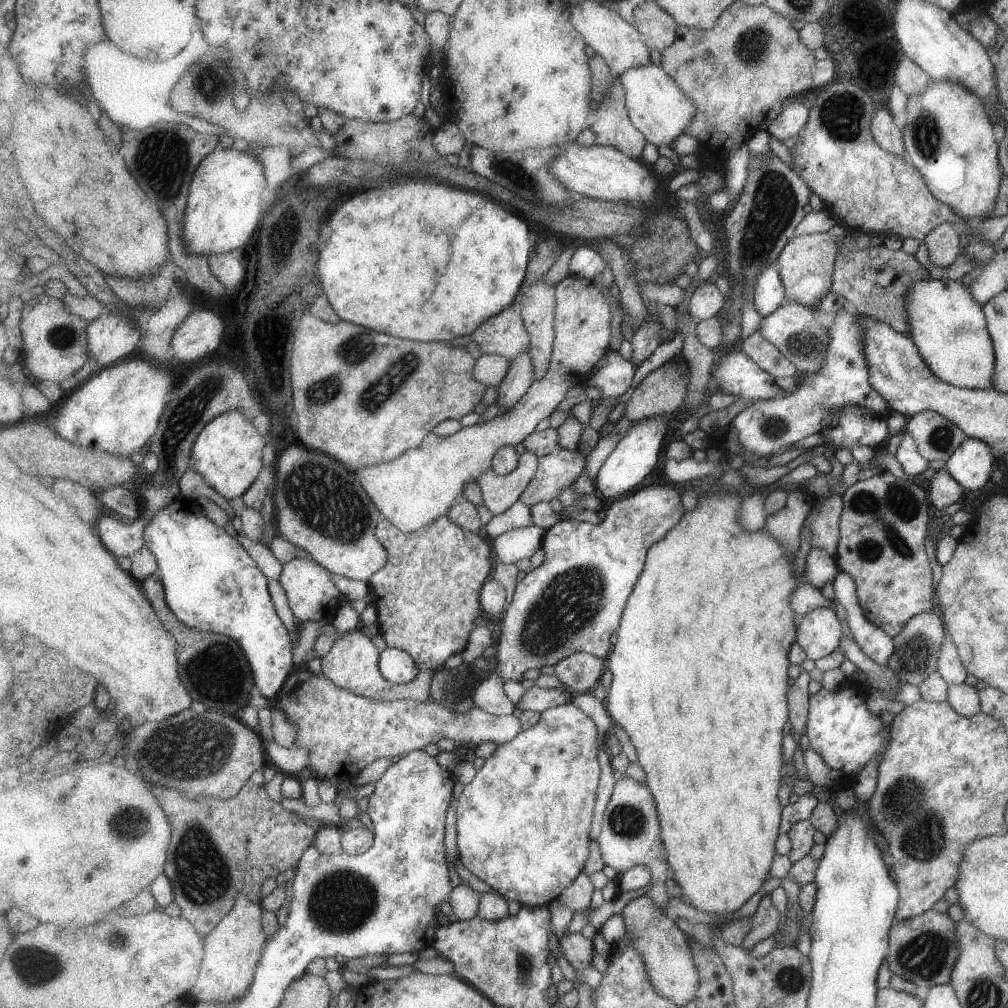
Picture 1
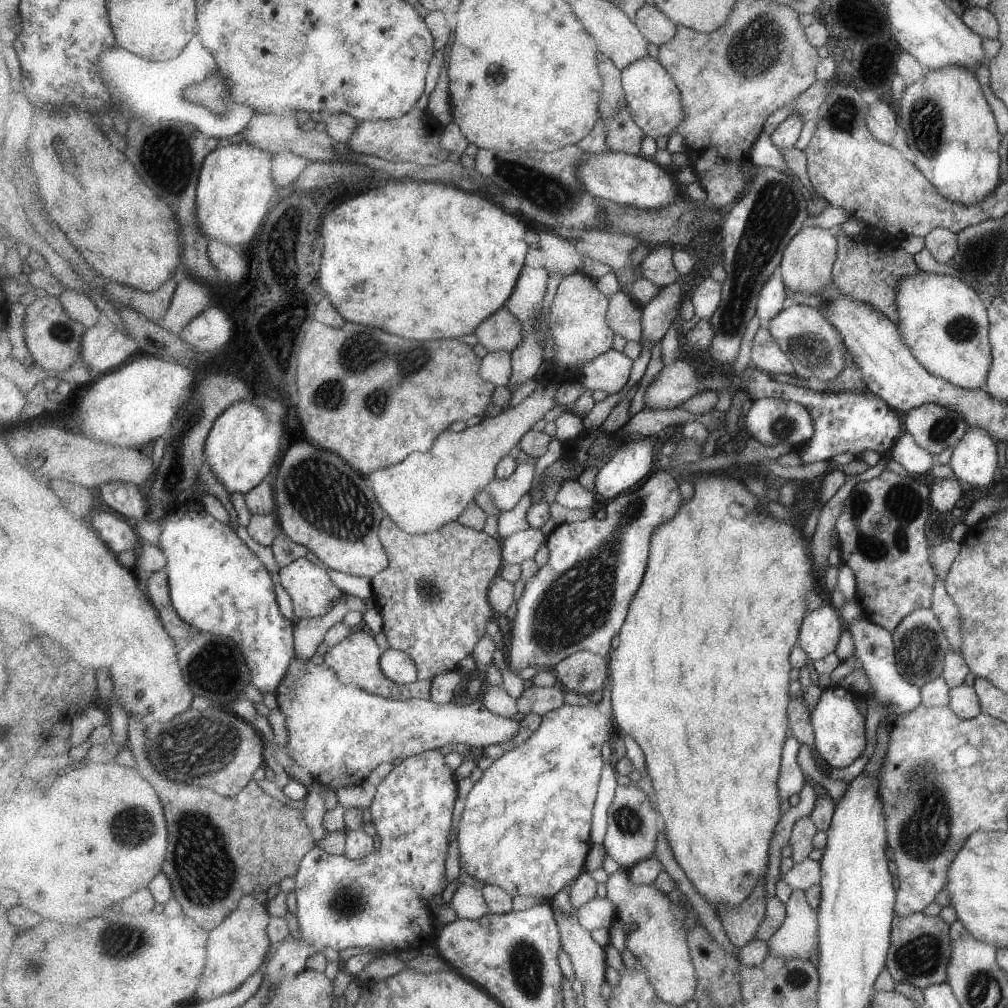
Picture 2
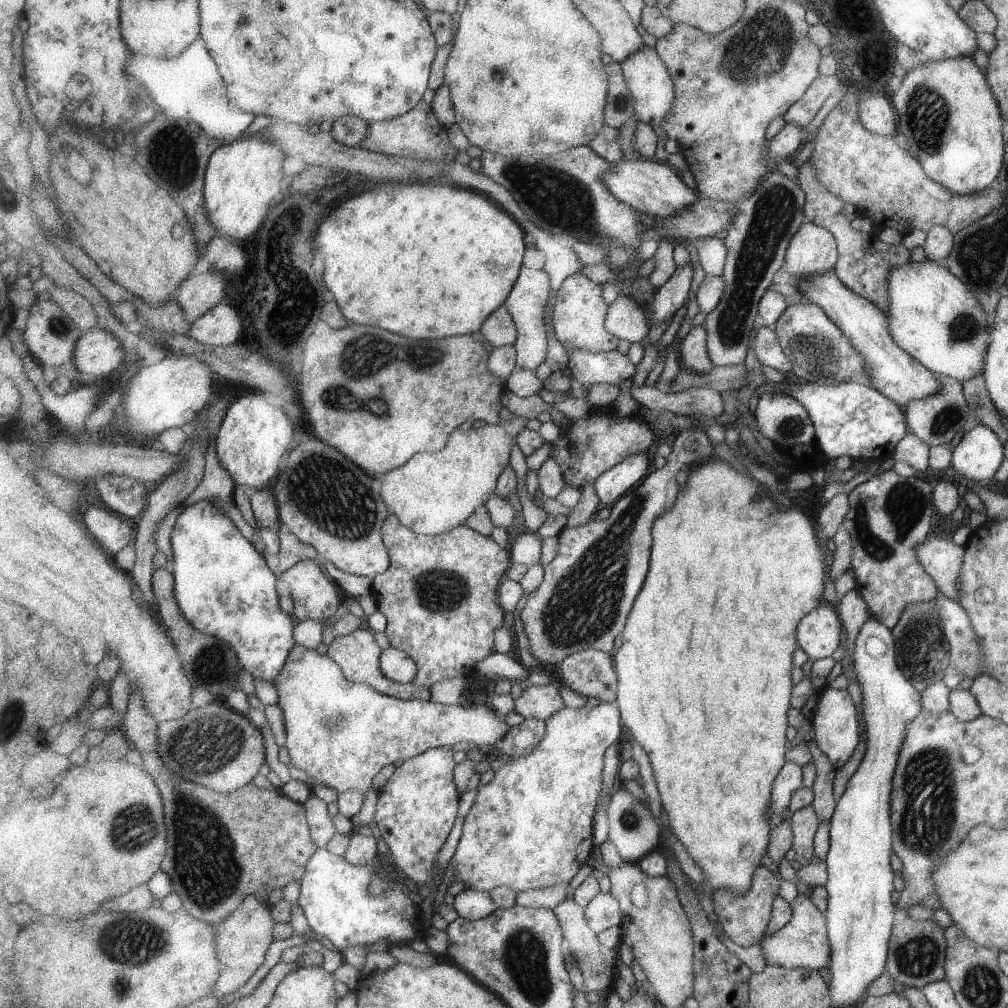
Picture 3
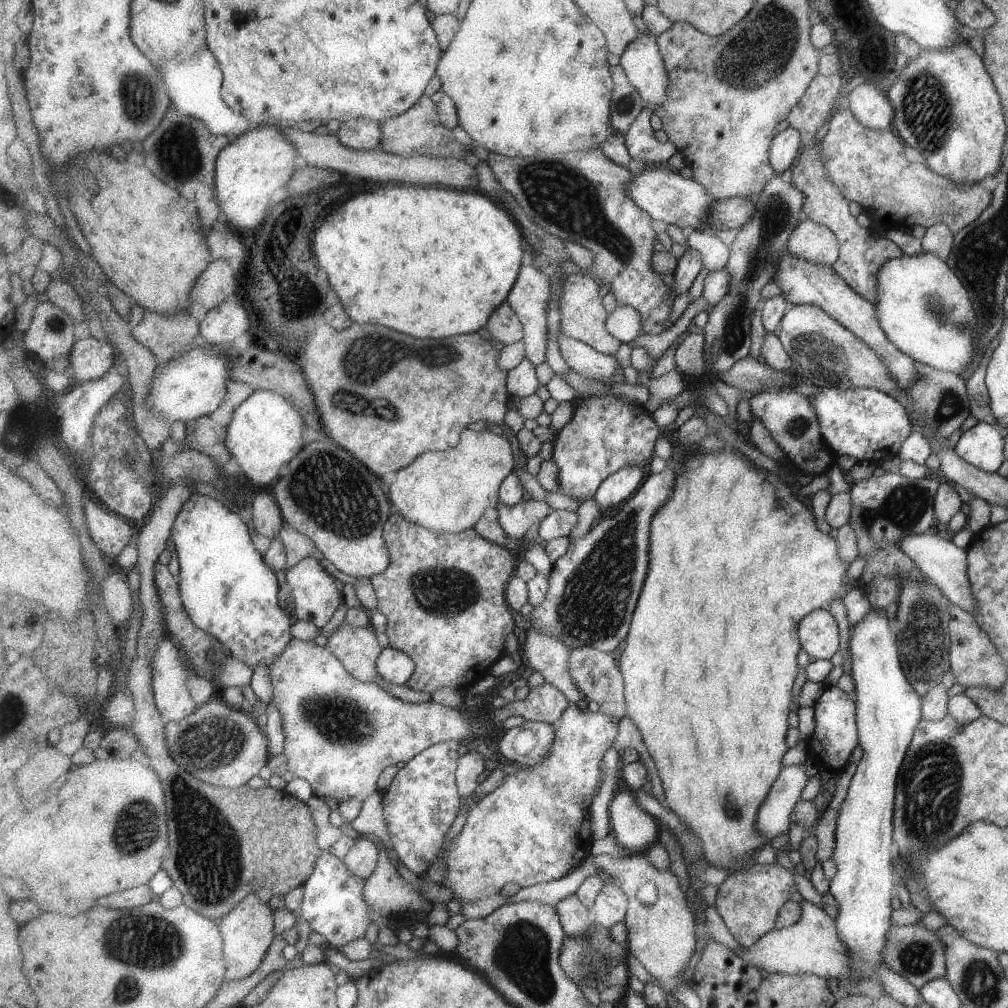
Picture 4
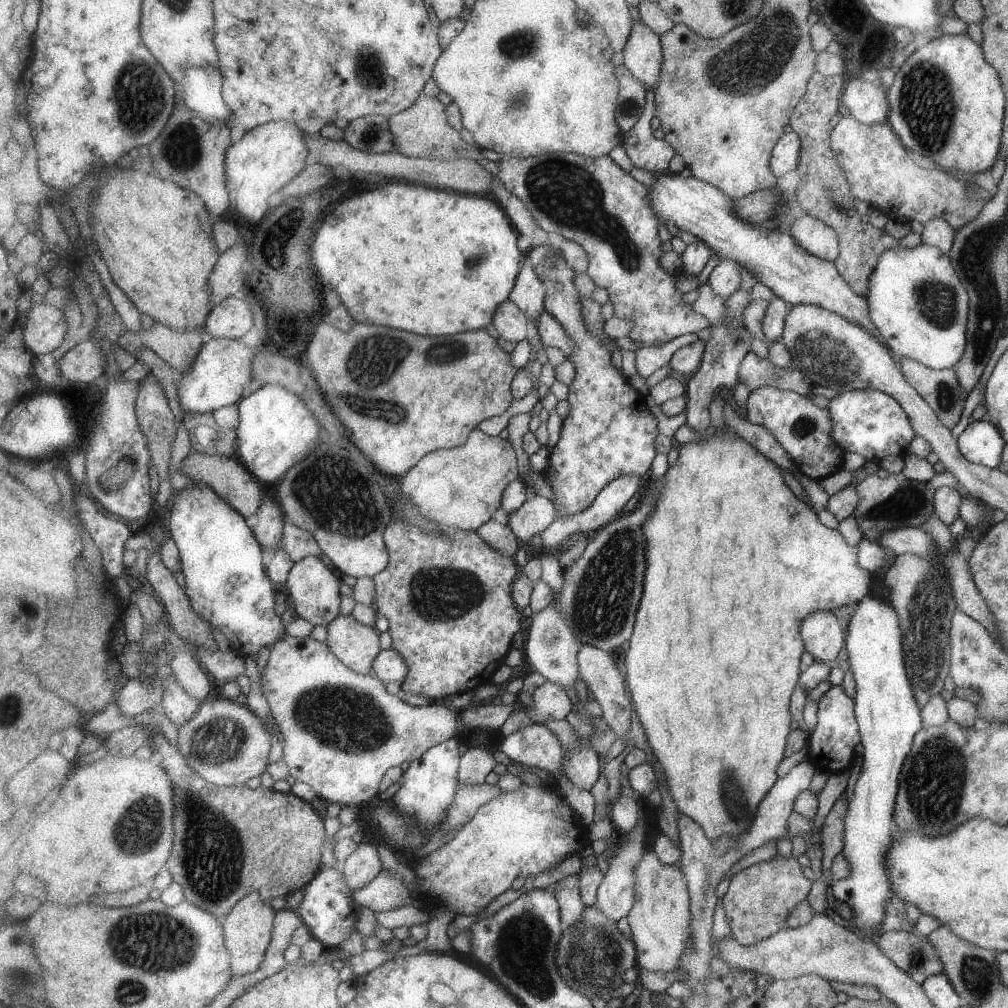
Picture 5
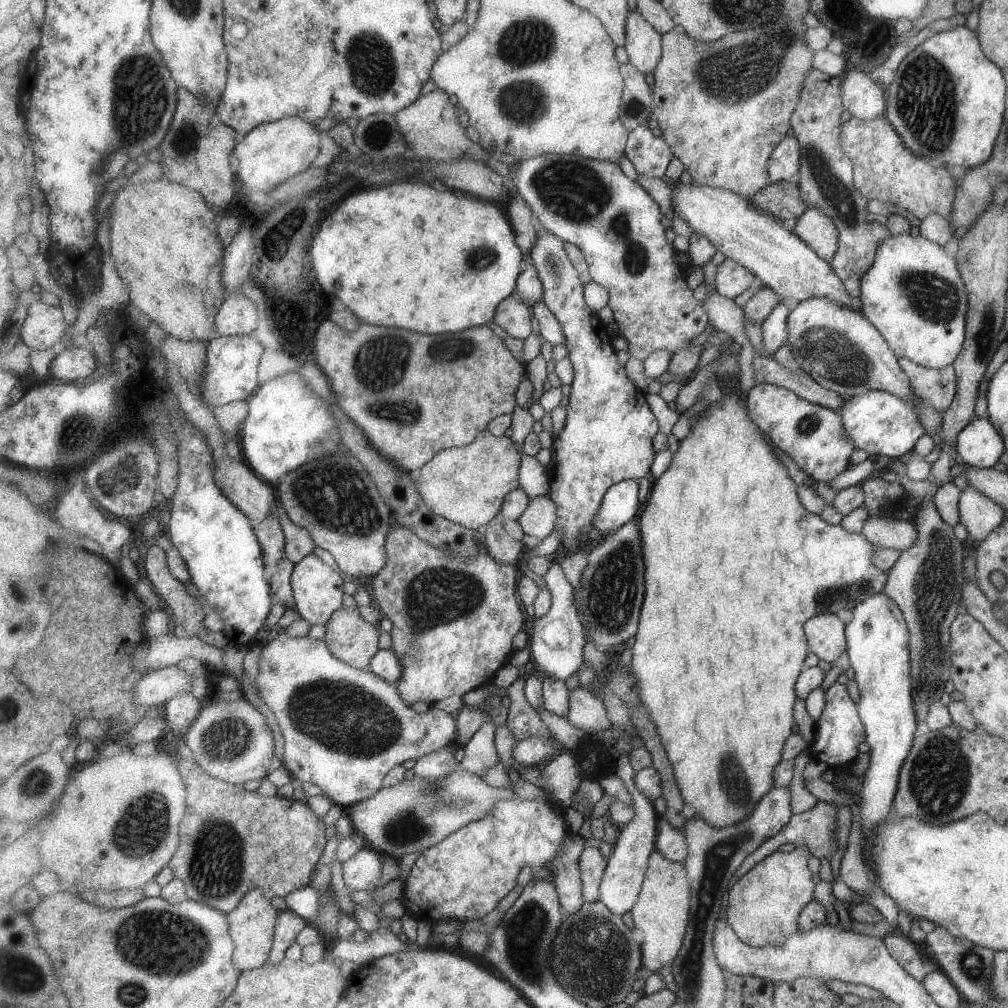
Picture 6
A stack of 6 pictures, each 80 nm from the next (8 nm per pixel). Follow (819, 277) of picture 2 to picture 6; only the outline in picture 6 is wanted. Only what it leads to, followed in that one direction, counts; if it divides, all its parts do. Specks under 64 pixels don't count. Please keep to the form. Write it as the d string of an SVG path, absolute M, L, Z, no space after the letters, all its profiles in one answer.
M807 207L798 217L792 231L820 258L830 261L839 246L839 230L821 210Z

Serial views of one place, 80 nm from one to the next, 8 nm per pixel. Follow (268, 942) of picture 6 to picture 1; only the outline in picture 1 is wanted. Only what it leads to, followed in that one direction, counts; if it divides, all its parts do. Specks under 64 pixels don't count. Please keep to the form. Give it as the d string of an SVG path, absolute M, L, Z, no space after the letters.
M240 896L233 910L204 938L205 956L200 978L196 986L191 988L188 1000L224 1003L239 999L250 990L270 939L262 923L263 911L260 902L254 902L248 896Z

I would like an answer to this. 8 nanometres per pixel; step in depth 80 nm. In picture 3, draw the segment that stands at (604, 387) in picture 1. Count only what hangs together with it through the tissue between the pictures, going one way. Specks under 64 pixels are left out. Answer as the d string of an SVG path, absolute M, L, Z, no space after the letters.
M579 349L567 357L571 374L587 388L592 384L618 385L623 380L632 379L635 374L636 364L616 349L608 353Z

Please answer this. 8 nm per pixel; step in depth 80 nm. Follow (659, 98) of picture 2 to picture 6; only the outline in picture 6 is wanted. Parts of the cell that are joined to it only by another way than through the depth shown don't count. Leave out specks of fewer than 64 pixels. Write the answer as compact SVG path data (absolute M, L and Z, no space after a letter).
M637 9L628 16L625 48L629 62L645 74L655 72L664 55L663 35Z

